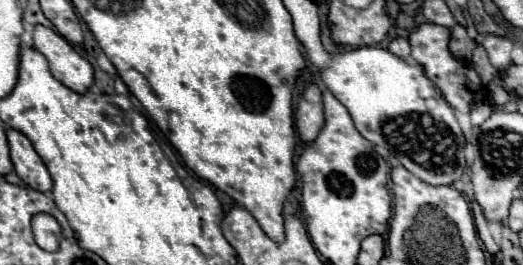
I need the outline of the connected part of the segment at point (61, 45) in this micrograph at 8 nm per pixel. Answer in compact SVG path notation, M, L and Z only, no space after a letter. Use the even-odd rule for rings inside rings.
M34 25L34 49L48 59L52 75L56 75L60 83L68 83L74 91L88 91L94 83L92 65L82 59L54 29Z

